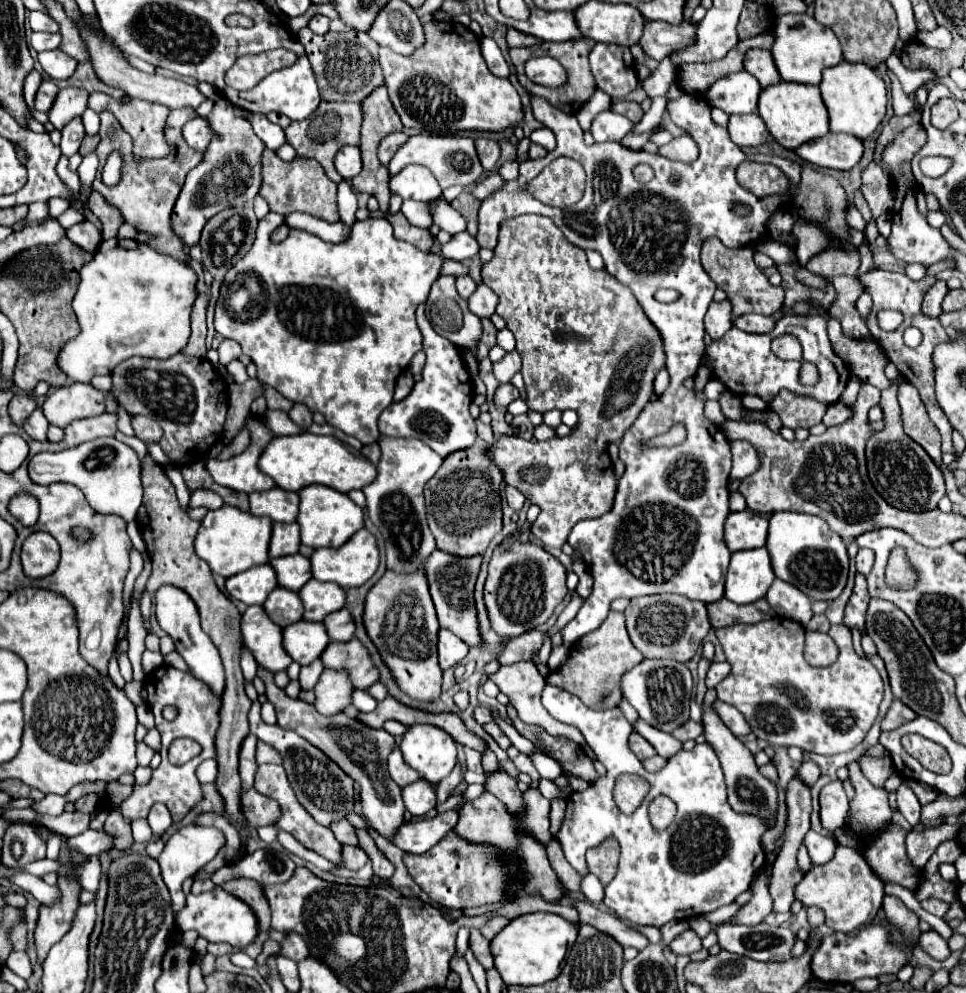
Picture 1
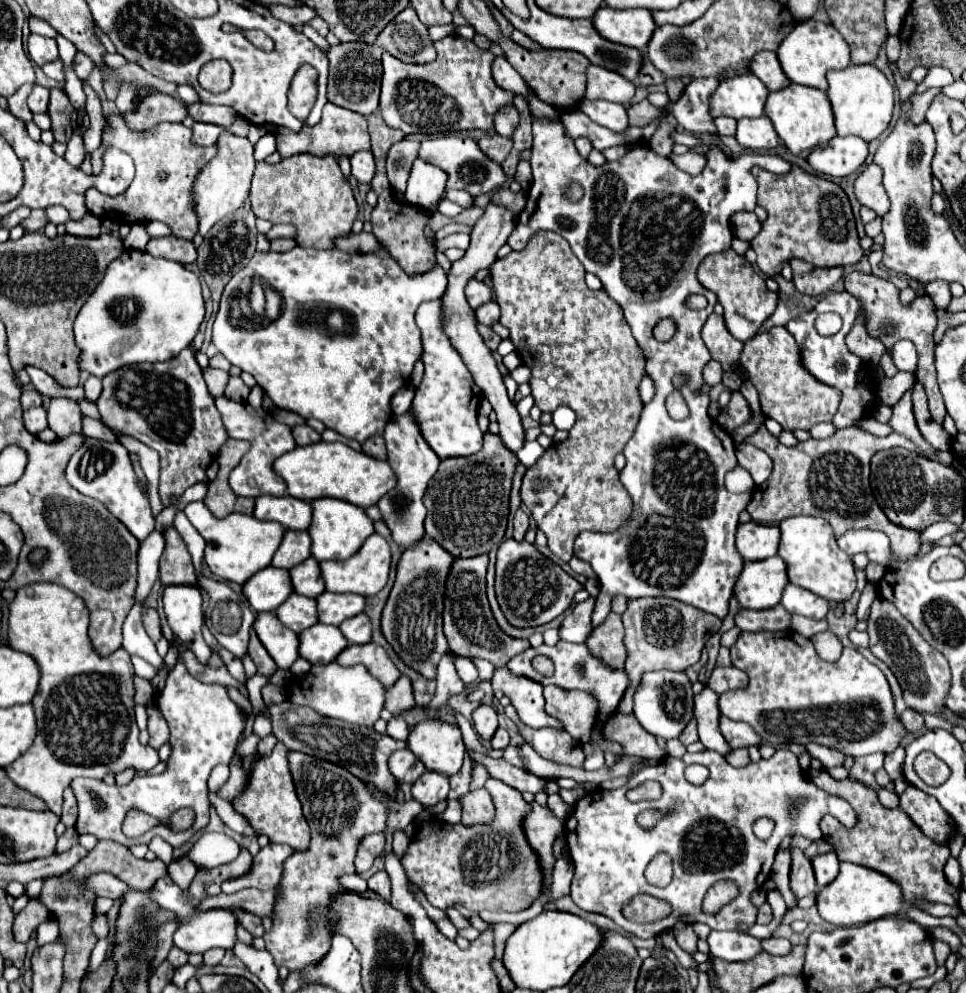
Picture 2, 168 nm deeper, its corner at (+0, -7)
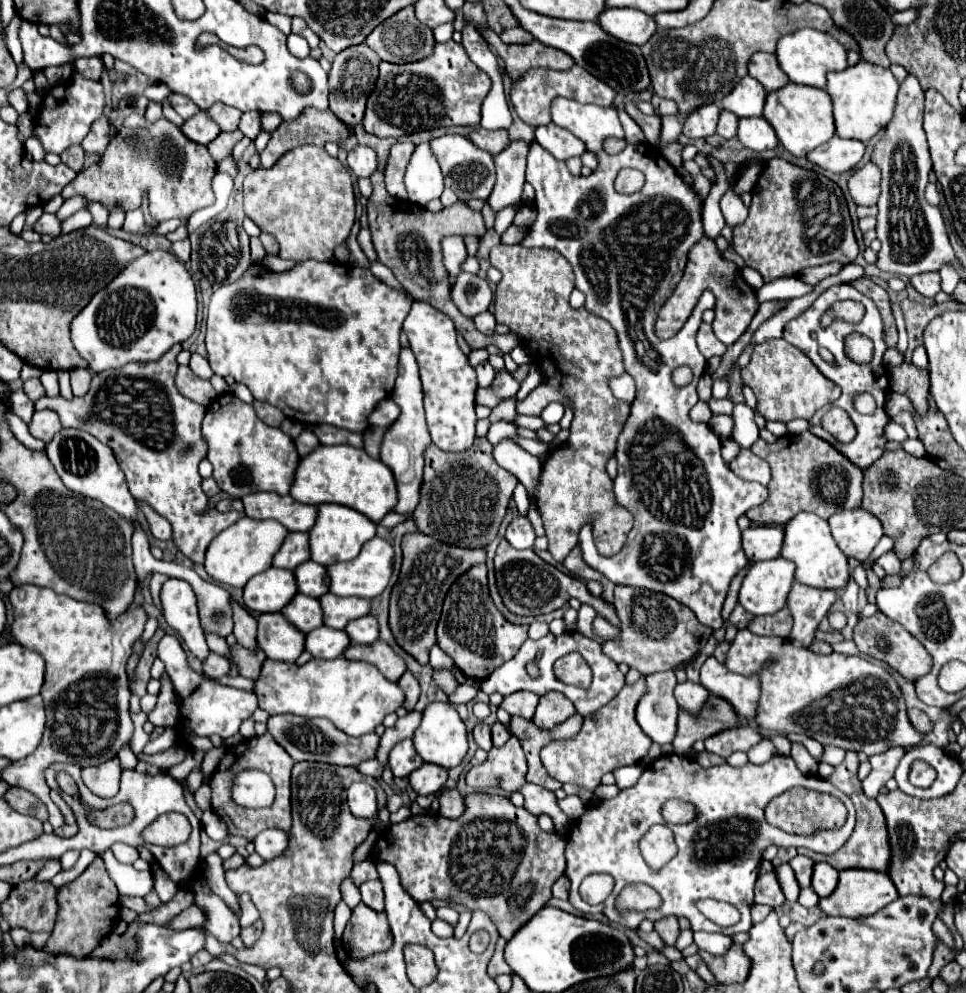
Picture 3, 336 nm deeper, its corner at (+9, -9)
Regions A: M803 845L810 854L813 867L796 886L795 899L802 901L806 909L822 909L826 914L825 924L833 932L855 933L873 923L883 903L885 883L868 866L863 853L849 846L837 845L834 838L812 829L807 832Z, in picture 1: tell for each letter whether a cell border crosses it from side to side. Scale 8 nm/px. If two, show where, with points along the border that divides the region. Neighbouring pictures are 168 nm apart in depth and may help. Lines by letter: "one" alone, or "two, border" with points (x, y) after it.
A: two, border (837, 845), (833, 856), (828, 861), (813, 865)

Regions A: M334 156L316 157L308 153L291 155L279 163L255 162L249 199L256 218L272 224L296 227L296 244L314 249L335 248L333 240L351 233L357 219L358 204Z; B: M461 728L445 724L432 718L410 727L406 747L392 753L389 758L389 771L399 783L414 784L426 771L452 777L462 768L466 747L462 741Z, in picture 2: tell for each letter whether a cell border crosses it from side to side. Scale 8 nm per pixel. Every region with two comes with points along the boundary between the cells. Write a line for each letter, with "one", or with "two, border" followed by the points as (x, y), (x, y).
A: one
B: two, border (406, 746), (416, 758), (426, 770)

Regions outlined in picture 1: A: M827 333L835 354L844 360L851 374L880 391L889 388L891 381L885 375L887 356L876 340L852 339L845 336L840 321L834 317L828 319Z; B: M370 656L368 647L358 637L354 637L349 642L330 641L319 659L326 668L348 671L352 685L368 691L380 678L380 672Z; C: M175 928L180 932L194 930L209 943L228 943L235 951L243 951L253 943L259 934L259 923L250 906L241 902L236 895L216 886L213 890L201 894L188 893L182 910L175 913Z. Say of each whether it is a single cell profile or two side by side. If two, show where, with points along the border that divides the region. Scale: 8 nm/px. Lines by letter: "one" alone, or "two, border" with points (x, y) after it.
A: one
B: one
C: one

